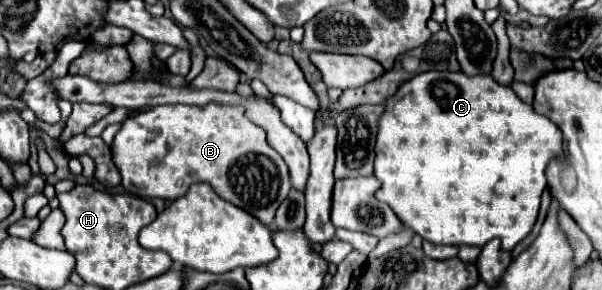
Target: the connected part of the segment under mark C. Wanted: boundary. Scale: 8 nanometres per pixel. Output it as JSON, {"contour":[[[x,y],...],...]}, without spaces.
{"contour":[[[422,72],[410,82],[404,82],[400,90],[388,98],[386,102],[386,112],[382,114],[382,128],[378,130],[376,138],[376,162],[374,162],[374,176],[382,182],[382,188],[376,192],[376,198],[380,202],[386,202],[396,216],[416,234],[420,234],[424,240],[430,240],[434,244],[450,244],[450,246],[478,246],[482,248],[486,242],[492,238],[500,238],[500,248],[510,252],[522,238],[528,236],[532,230],[536,218],[538,218],[538,208],[540,208],[540,196],[546,188],[546,166],[554,158],[562,158],[562,134],[560,128],[546,116],[538,114],[530,104],[522,102],[512,86],[498,84],[490,74],[480,74],[480,76],[466,76],[464,72]]]}

